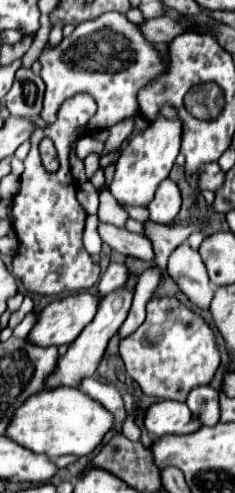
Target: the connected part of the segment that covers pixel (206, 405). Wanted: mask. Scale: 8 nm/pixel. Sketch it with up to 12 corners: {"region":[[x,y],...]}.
{"region":[[193,388],[187,406],[205,426],[219,422],[219,392]]}

